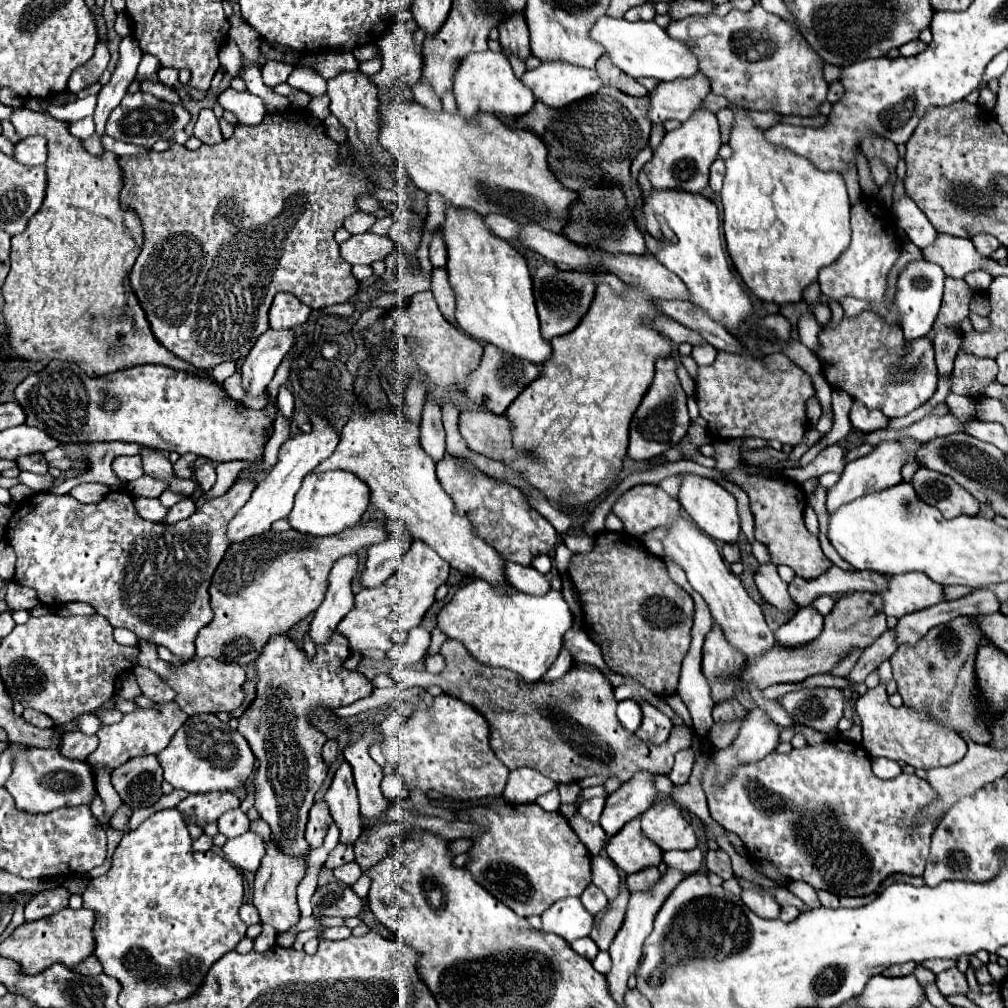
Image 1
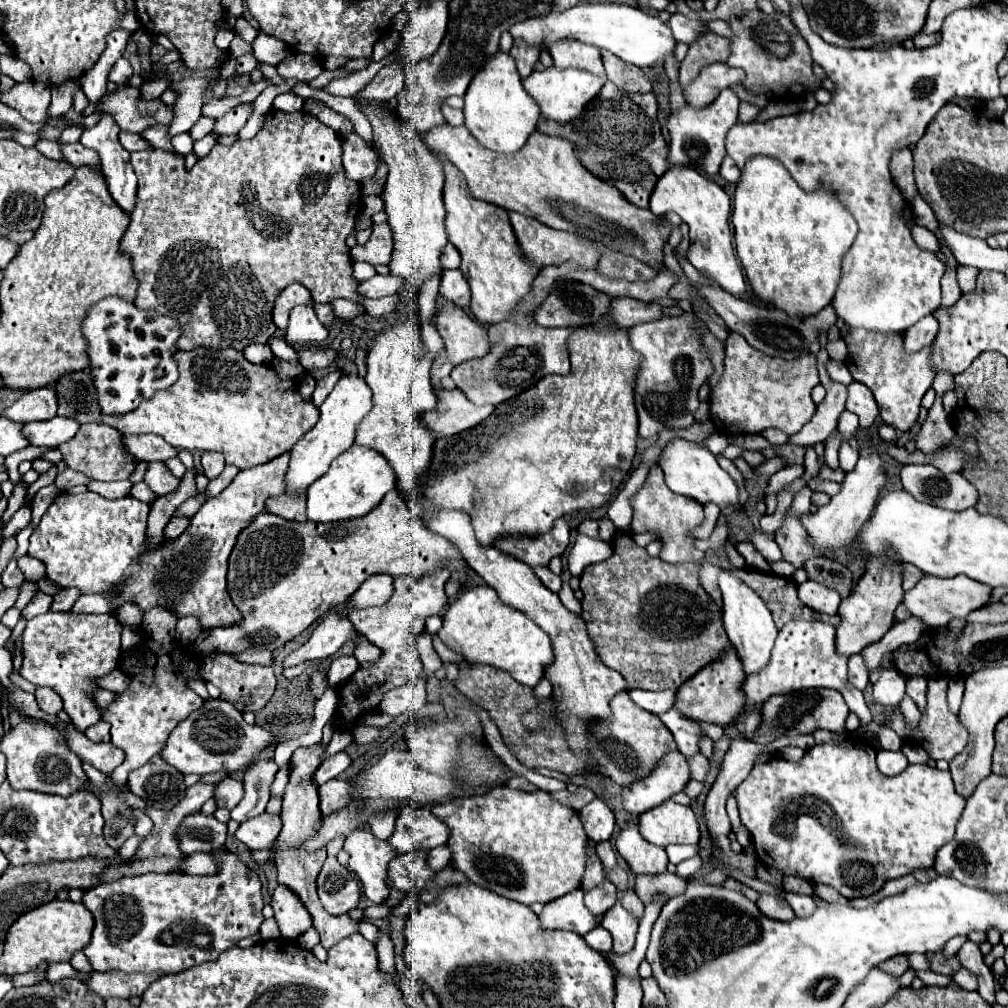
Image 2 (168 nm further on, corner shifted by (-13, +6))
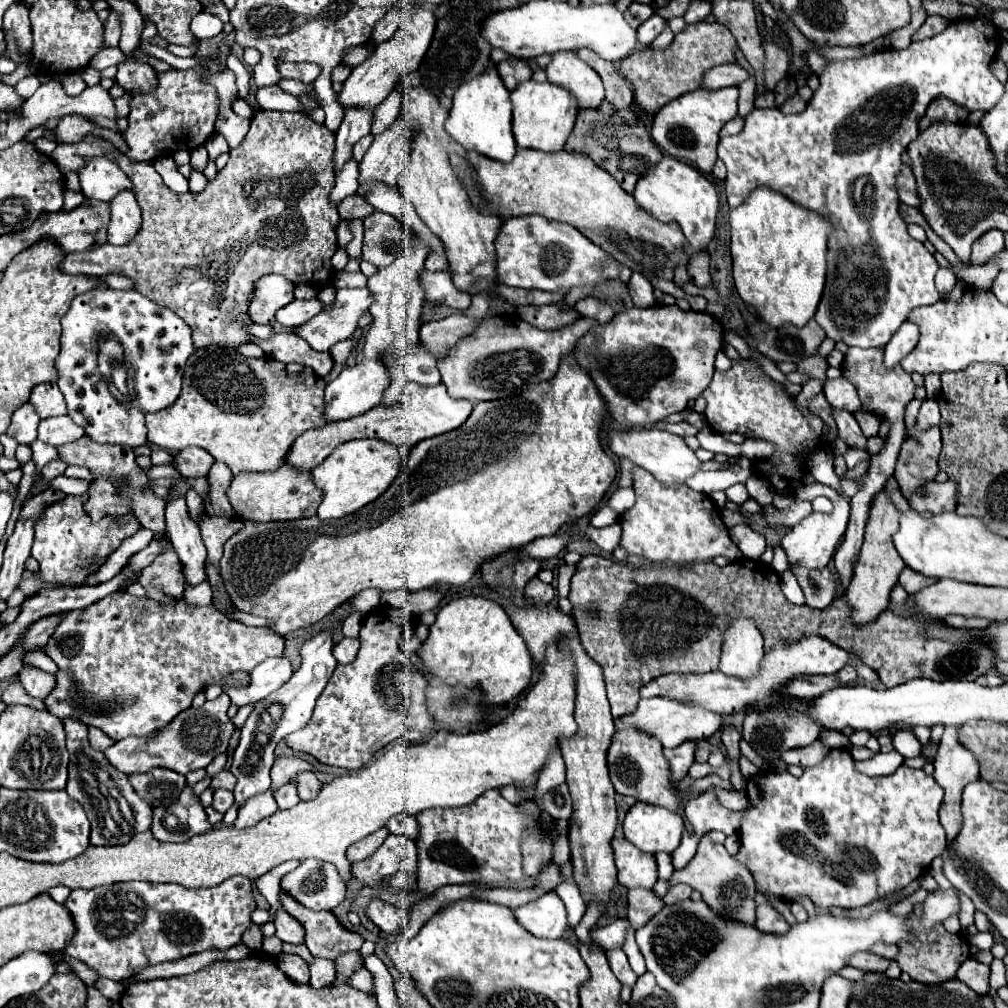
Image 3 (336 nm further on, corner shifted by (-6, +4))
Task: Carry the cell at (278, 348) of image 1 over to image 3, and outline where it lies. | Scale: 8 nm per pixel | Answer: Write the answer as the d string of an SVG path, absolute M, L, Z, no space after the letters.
M293 299L287 307L281 307L275 315L277 323L283 323L285 327L299 327L301 323L313 319L315 315L319 315L325 309L323 301L315 299Z

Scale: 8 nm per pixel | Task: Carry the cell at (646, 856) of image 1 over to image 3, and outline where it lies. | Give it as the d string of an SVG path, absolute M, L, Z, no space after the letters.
M613 839L613 853L615 853L615 867L619 871L617 879L623 887L643 887L651 889L657 881L657 863L651 853L639 851L629 841Z

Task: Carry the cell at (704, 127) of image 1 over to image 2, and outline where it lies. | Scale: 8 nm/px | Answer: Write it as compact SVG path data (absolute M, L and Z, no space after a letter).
M726 89L718 95L714 103L710 103L704 109L692 109L686 105L684 109L670 113L668 119L668 131L670 131L670 147L668 147L668 161L670 167L692 167L694 171L712 177L720 171L722 159L726 157L726 133L734 123L738 123L738 105L740 99L732 89Z

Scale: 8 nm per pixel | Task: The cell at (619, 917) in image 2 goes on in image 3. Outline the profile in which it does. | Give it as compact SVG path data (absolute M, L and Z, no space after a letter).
M613 949L613 951L607 951L607 959L609 959L609 965L611 965L611 971L615 973L615 977L627 985L627 987L633 987L635 981L637 981L637 975L633 973L629 961L627 961L627 955L621 951L621 949Z

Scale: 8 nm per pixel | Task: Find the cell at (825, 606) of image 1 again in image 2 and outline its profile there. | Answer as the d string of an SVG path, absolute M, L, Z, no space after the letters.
M806 581L798 587L798 597L814 611L836 615L840 605L840 593L836 589L830 589L818 581Z

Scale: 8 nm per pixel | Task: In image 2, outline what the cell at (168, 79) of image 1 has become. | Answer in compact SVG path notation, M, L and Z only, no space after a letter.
M158 77L158 79L150 81L150 83L144 83L144 85L140 87L140 91L142 91L142 97L154 99L154 97L160 97L162 91L164 91L168 85L170 85L170 79L168 79L168 77Z

